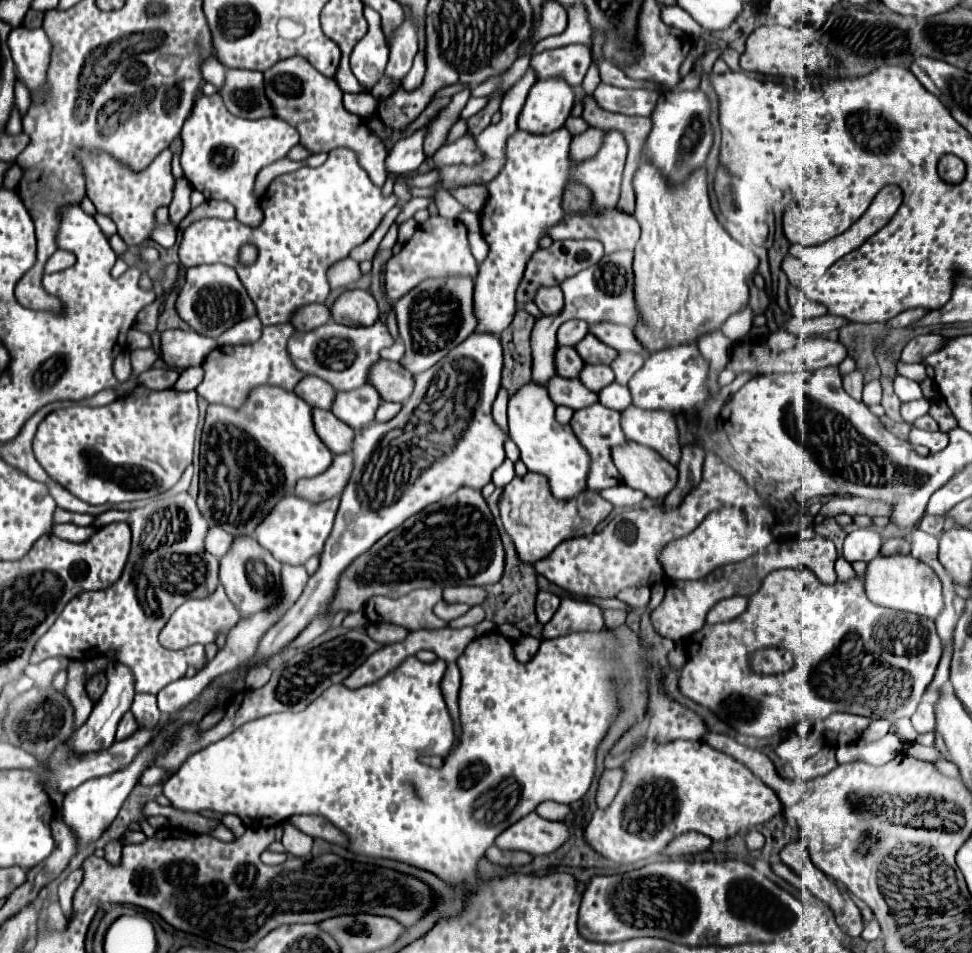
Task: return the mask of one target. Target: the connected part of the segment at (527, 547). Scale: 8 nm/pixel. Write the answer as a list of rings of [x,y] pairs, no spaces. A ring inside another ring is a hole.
[[[528,472],[526,476],[516,476],[510,484],[504,486],[502,498],[500,498],[500,514],[506,532],[516,544],[518,556],[522,562],[538,562],[546,558],[560,542],[582,536],[582,534],[592,534],[596,526],[610,514],[612,504],[604,500],[600,494],[594,490],[582,492],[574,496],[572,500],[556,500],[550,492],[548,478],[536,472]]]

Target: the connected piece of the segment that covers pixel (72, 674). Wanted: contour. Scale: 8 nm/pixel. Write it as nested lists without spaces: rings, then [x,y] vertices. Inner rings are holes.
[[[70,660],[68,668],[68,682],[66,682],[66,696],[70,698],[70,702],[74,704],[76,708],[76,728],[82,726],[88,719],[90,712],[92,712],[92,700],[88,698],[86,690],[84,690],[84,684],[86,684],[86,668],[84,668],[84,662],[80,660]]]

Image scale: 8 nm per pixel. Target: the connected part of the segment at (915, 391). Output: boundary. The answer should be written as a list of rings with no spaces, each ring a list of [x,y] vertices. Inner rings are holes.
[[[896,376],[896,380],[894,380],[894,392],[900,398],[900,402],[910,402],[910,400],[922,398],[920,384],[914,382],[914,380],[902,378],[902,376]]]

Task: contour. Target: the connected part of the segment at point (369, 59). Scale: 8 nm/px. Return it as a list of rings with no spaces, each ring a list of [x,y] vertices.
[[[364,10],[368,20],[366,36],[354,46],[350,66],[356,80],[370,92],[382,78],[388,62],[388,46],[380,28],[380,14],[376,10]]]

